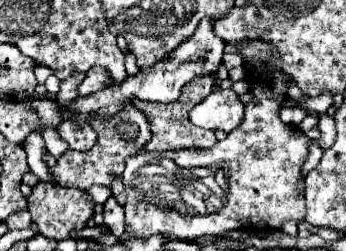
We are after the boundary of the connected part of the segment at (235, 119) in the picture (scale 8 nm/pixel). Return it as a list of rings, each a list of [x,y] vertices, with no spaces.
[[[216,86],[200,104],[196,104],[190,110],[190,120],[200,126],[200,128],[210,128],[210,130],[224,130],[230,132],[236,126],[240,126],[244,118],[244,104],[240,102],[238,94],[228,88],[222,90]]]

